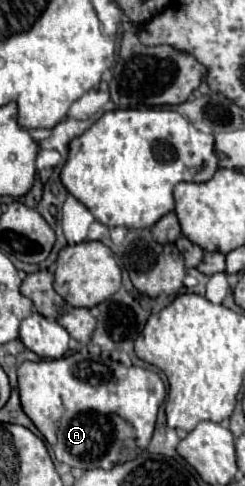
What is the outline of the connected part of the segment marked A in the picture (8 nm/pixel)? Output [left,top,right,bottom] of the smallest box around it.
[17,353,165,469]

